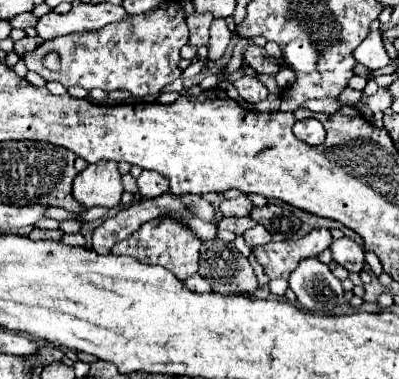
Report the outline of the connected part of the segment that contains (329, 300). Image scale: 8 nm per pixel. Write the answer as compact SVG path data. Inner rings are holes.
M318 258L302 260L288 282L302 308L312 312L328 312L344 302L340 280Z

